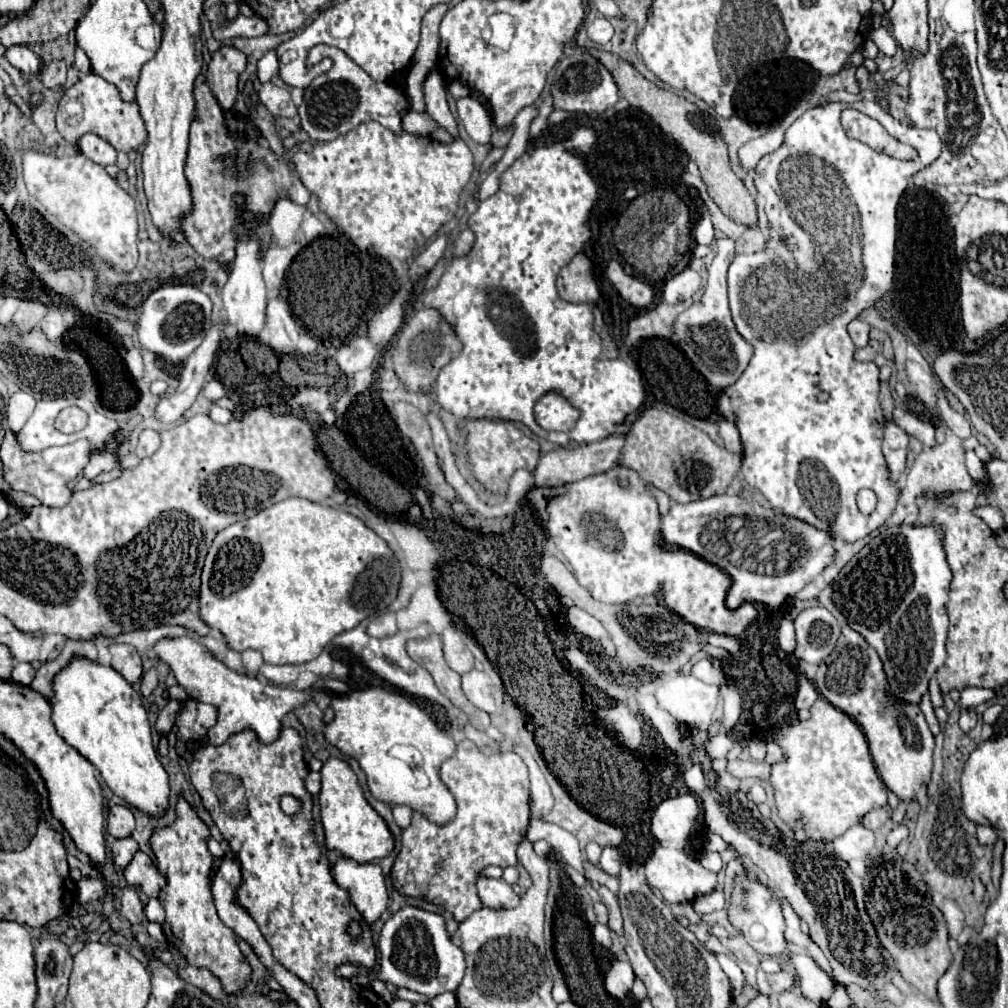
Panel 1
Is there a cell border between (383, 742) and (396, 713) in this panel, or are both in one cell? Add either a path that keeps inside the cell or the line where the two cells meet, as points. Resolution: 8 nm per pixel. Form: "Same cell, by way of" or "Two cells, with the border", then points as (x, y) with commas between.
Same cell, by way of (393, 732)

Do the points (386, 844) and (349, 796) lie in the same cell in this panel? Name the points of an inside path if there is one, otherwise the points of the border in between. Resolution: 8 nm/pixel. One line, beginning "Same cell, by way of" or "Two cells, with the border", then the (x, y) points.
Same cell, by way of (354, 837)

